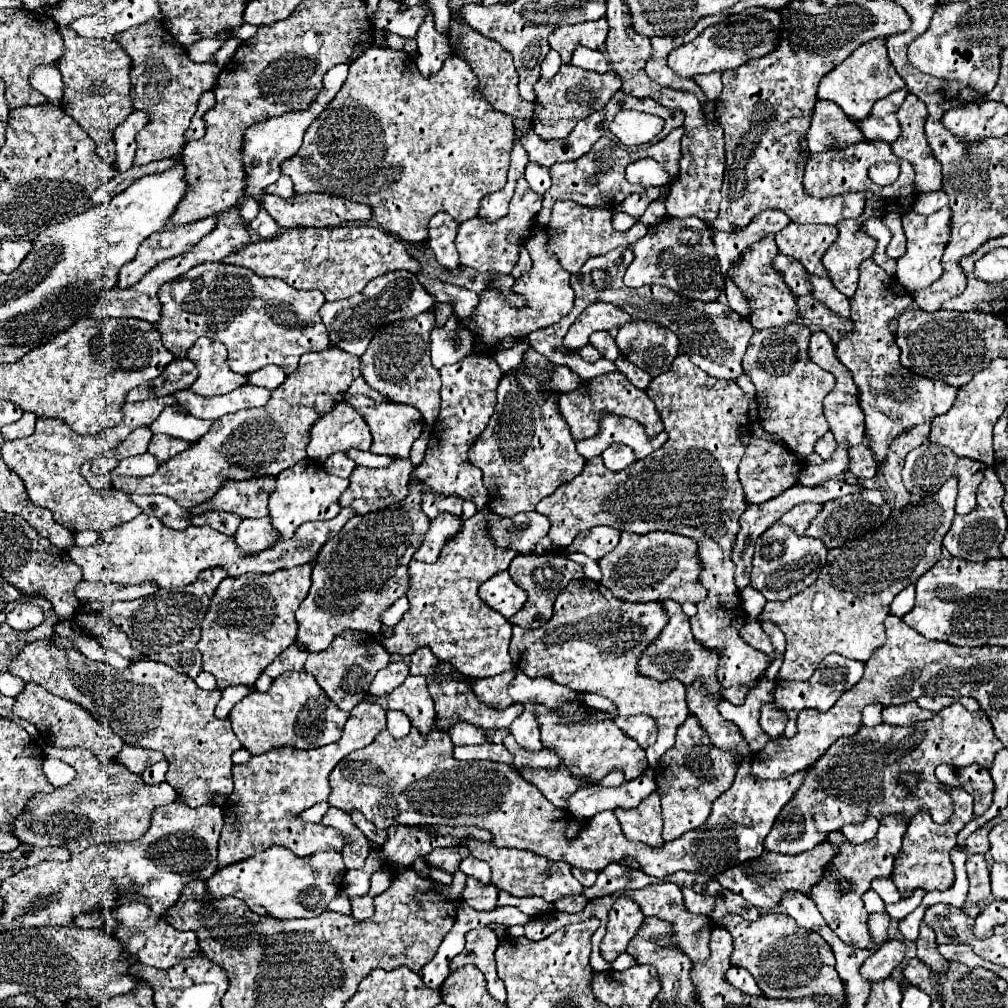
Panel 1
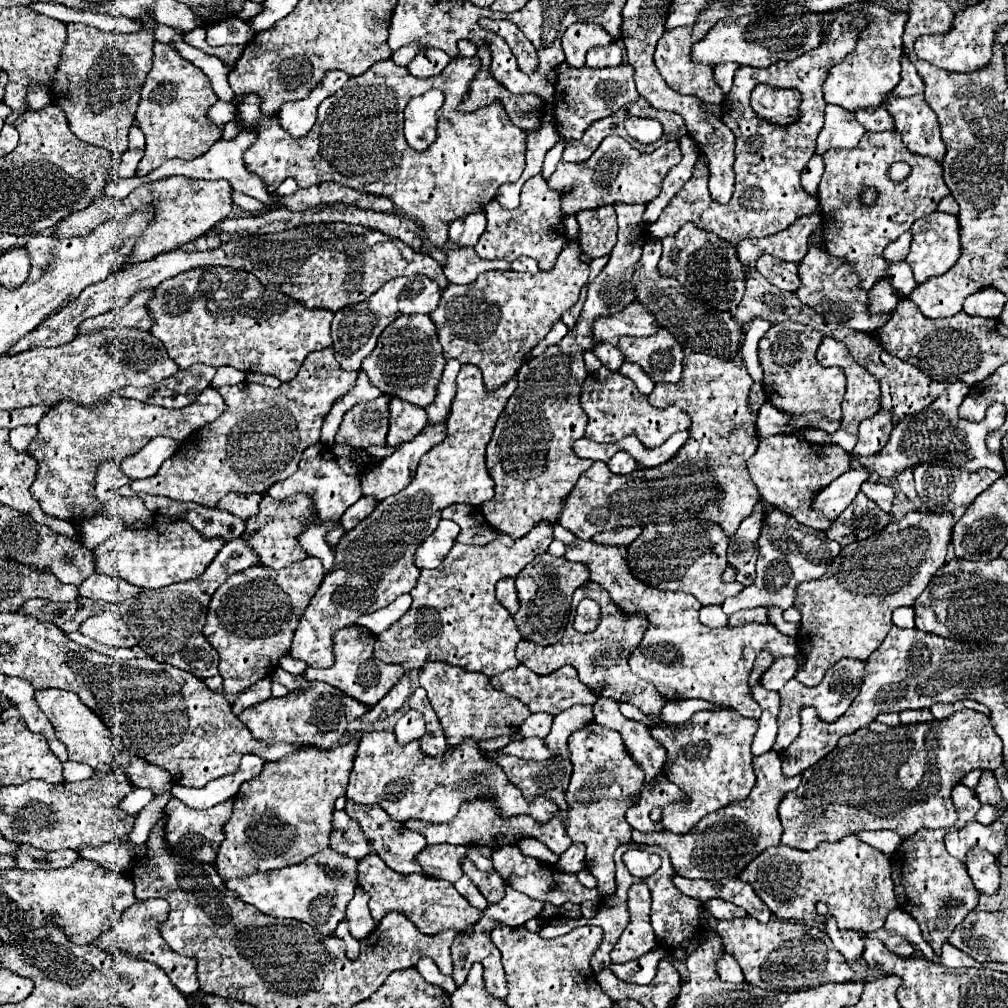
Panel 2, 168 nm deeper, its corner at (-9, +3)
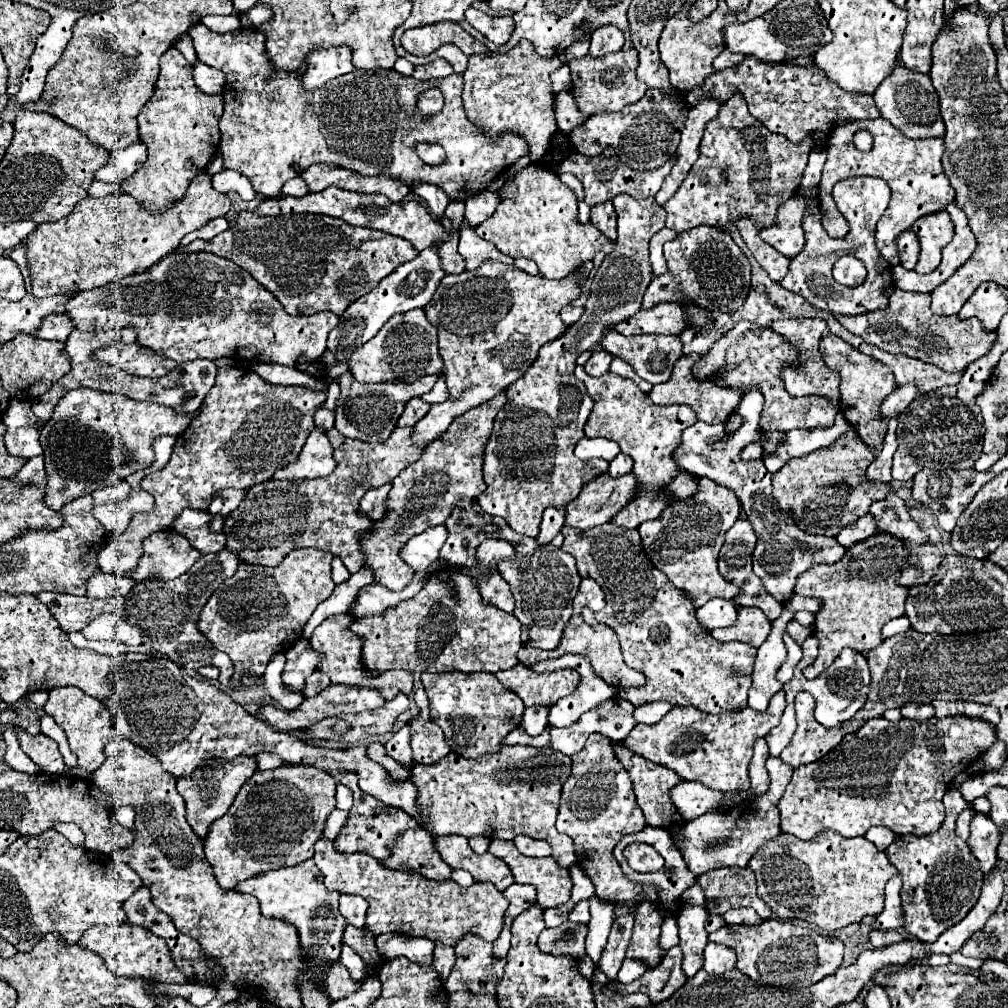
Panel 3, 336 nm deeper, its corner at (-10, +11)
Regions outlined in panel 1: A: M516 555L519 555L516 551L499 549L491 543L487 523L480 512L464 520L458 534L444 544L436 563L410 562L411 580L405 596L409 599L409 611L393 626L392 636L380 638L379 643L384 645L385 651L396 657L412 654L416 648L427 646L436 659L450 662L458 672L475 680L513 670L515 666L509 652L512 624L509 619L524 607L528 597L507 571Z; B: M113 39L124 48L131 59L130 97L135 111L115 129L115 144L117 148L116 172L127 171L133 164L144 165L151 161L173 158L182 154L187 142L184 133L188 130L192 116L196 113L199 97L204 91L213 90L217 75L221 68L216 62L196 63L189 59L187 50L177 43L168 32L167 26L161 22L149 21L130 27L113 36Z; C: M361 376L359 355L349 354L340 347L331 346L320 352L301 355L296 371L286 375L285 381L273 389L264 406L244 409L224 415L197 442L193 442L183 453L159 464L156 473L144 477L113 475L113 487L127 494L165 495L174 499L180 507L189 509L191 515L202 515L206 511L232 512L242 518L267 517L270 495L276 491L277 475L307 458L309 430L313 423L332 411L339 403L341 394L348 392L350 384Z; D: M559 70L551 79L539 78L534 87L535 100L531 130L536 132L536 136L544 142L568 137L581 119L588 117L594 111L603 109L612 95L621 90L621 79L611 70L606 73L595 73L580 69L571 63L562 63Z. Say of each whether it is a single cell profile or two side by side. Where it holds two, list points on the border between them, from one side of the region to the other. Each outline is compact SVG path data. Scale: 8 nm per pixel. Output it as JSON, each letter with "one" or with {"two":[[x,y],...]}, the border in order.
{"A":{"two":[[506,570],[498,571],[490,578],[484,580],[479,585],[477,594],[508,620]]},"B":{"two":[[135,110],[143,110],[150,117],[147,124],[135,137],[136,149],[133,163]]},"C":{"two":[[276,476],[268,474],[245,479],[227,478],[207,501],[192,506],[189,509]]},"D":"one"}

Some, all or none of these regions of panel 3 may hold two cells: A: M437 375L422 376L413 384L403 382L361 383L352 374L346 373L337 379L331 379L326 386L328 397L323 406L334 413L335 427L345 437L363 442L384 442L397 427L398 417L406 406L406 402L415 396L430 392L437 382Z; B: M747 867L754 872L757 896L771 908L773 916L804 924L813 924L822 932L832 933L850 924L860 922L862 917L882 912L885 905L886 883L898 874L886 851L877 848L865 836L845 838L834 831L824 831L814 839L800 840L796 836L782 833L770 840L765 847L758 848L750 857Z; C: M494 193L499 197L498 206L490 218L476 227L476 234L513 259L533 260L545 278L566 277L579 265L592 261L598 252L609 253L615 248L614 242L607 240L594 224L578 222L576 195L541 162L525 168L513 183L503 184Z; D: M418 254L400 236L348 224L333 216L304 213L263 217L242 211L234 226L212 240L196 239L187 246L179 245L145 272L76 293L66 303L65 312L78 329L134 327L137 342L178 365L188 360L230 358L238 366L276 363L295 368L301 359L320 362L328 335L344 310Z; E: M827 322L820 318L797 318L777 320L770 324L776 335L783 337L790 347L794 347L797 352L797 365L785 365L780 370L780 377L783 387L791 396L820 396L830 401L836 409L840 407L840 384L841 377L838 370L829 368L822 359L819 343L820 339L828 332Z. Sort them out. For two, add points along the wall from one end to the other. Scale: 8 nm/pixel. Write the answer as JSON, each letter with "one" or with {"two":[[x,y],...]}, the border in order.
{"A":{"two":[[337,379],[340,391],[334,413]]},"B":"one","C":"one","D":{"two":[[172,252],[206,251],[231,259],[246,269],[290,313],[329,310],[339,316]]},"E":"one"}

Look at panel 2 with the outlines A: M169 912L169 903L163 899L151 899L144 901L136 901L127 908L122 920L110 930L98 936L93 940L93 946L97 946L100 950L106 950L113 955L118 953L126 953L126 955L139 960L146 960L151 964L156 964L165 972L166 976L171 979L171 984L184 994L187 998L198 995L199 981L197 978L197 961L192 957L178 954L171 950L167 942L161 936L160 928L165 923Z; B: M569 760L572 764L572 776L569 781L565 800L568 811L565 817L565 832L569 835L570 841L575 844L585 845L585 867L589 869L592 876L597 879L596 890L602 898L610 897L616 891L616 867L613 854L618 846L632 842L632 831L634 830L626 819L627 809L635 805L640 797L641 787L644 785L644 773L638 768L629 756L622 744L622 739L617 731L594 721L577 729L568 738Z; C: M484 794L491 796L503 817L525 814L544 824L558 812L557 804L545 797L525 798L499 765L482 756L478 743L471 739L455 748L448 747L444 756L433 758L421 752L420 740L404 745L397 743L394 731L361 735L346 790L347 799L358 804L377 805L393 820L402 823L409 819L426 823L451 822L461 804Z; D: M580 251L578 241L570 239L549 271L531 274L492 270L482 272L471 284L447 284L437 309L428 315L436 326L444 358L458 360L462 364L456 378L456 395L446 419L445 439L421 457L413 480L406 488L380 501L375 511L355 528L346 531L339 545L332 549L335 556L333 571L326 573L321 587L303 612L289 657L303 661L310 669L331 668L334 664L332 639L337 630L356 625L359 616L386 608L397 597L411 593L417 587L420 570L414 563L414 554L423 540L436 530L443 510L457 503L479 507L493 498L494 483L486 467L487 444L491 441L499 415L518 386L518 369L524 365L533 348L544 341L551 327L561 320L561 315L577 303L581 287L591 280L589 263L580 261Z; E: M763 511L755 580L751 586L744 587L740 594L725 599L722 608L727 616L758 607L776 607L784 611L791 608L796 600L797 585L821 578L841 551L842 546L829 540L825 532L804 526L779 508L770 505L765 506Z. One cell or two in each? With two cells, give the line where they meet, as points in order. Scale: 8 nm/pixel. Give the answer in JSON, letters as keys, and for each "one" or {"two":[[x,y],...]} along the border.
{"A":"one","B":"one","C":"one","D":{"two":[[462,365],[473,363],[481,371],[484,386],[489,390],[512,377],[515,378]]},"E":"one"}

